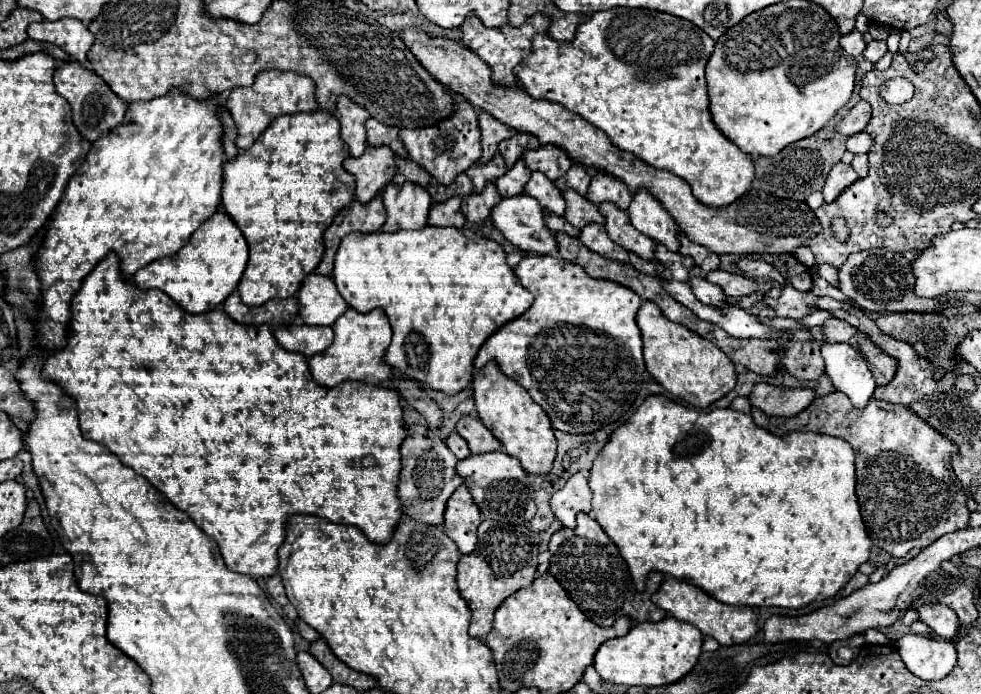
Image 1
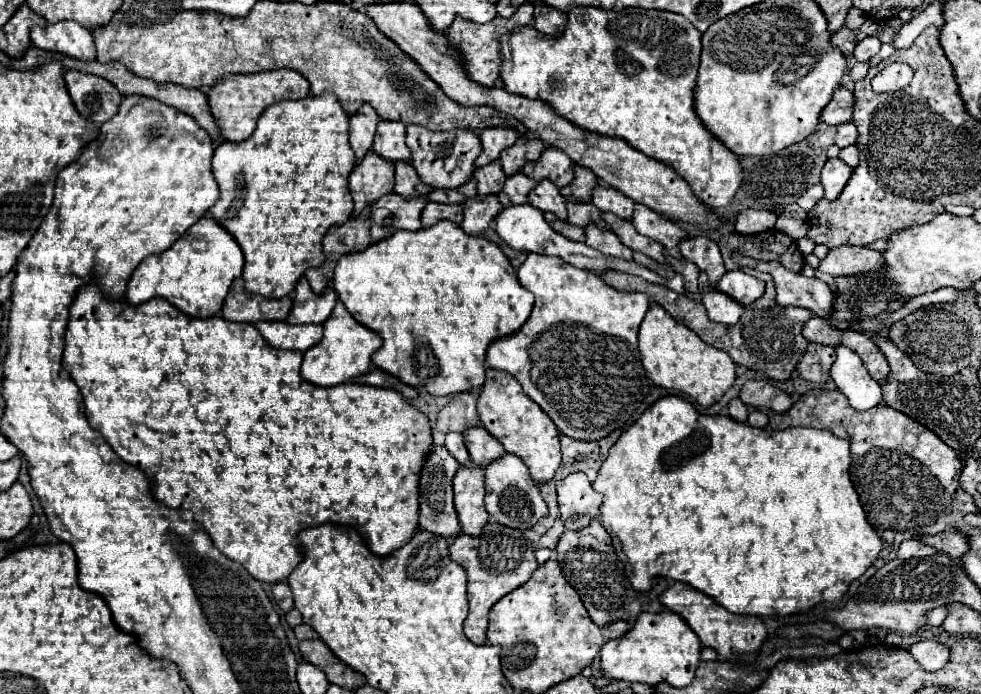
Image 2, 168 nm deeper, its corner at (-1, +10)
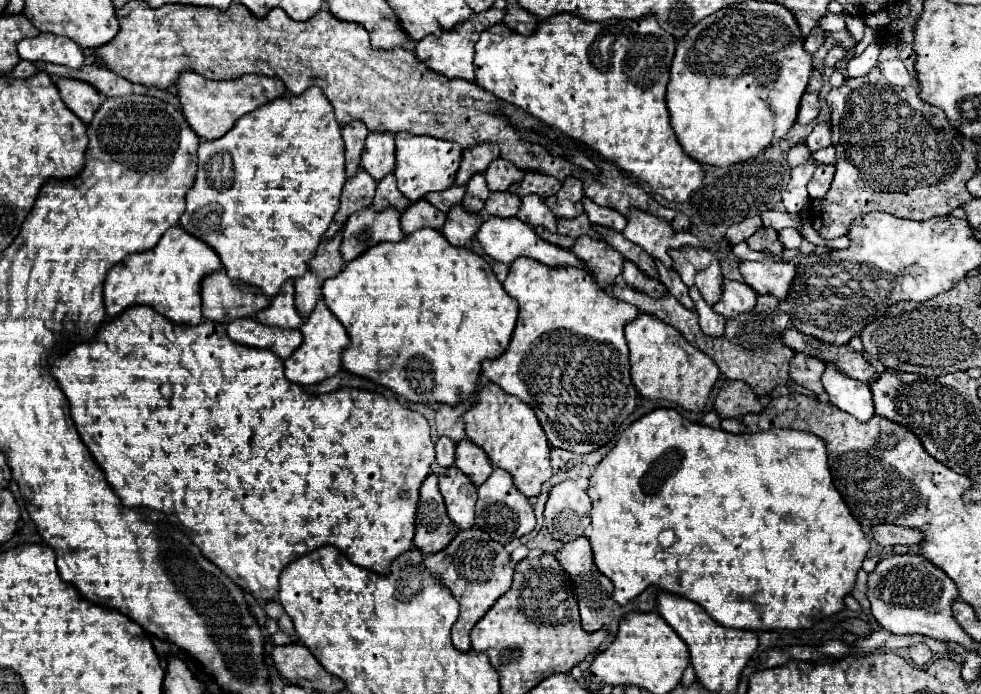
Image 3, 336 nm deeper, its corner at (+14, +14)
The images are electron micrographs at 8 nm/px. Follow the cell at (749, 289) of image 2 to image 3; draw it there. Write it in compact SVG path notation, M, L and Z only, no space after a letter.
M725 280L723 284L723 298L713 306L717 314L721 314L725 320L737 318L737 314L745 314L755 308L757 304L757 294L753 288L749 288L745 282L733 282Z

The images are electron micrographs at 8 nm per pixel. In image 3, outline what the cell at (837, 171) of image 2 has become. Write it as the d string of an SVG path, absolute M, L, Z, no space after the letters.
M817 166L813 178L809 180L807 184L807 190L809 190L809 196L819 200L819 198L825 198L829 186L831 186L831 180L833 180L833 174L835 174L835 166Z

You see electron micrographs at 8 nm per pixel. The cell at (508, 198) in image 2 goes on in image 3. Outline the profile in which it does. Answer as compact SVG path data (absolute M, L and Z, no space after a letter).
M493 192L489 196L489 202L485 204L485 212L489 216L497 216L497 218L513 218L519 212L521 206L521 198L517 198L511 192Z

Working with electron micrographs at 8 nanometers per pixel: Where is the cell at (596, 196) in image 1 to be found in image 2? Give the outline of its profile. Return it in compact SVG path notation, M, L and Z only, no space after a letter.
M596 186L592 190L592 204L600 212L614 212L616 216L626 220L632 218L632 210L634 210L634 202L628 200L628 196L624 196L620 190L610 186Z

